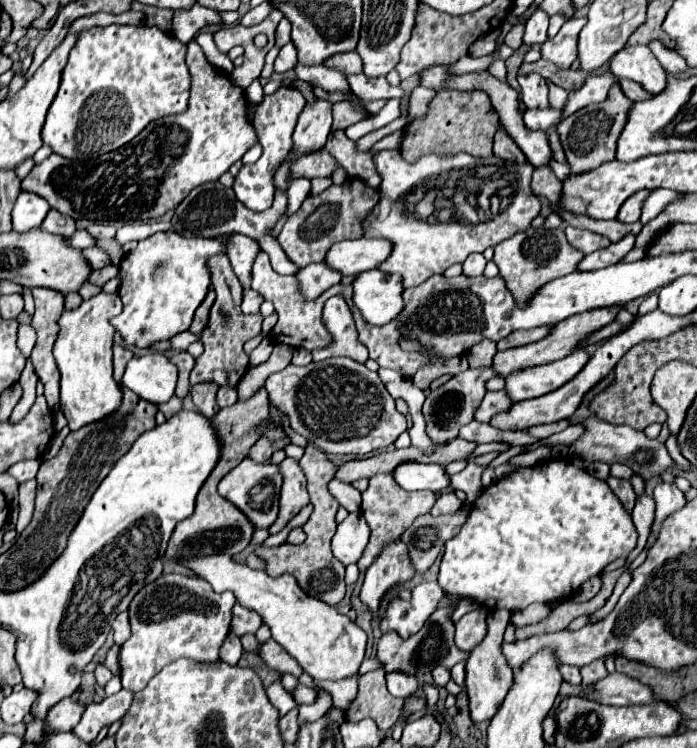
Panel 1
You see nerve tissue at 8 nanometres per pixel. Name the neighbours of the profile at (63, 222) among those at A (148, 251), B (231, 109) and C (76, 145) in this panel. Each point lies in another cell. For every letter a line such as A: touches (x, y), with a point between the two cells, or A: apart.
A: apart
B: touches (63, 213)
C: apart

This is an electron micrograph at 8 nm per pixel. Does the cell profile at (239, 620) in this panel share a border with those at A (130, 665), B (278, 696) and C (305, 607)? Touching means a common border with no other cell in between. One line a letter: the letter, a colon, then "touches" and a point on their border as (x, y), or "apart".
A: touches (231, 618)
B: apart
C: touches (251, 610)

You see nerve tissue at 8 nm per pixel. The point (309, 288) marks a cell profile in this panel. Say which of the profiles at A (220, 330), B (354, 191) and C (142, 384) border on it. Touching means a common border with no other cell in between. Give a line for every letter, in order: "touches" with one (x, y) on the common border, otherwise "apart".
A: apart
B: touches (312, 263)
C: apart

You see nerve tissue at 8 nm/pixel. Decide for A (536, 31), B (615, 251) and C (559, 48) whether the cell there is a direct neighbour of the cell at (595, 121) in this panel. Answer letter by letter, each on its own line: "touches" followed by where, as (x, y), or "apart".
A: apart
B: apart
C: apart

